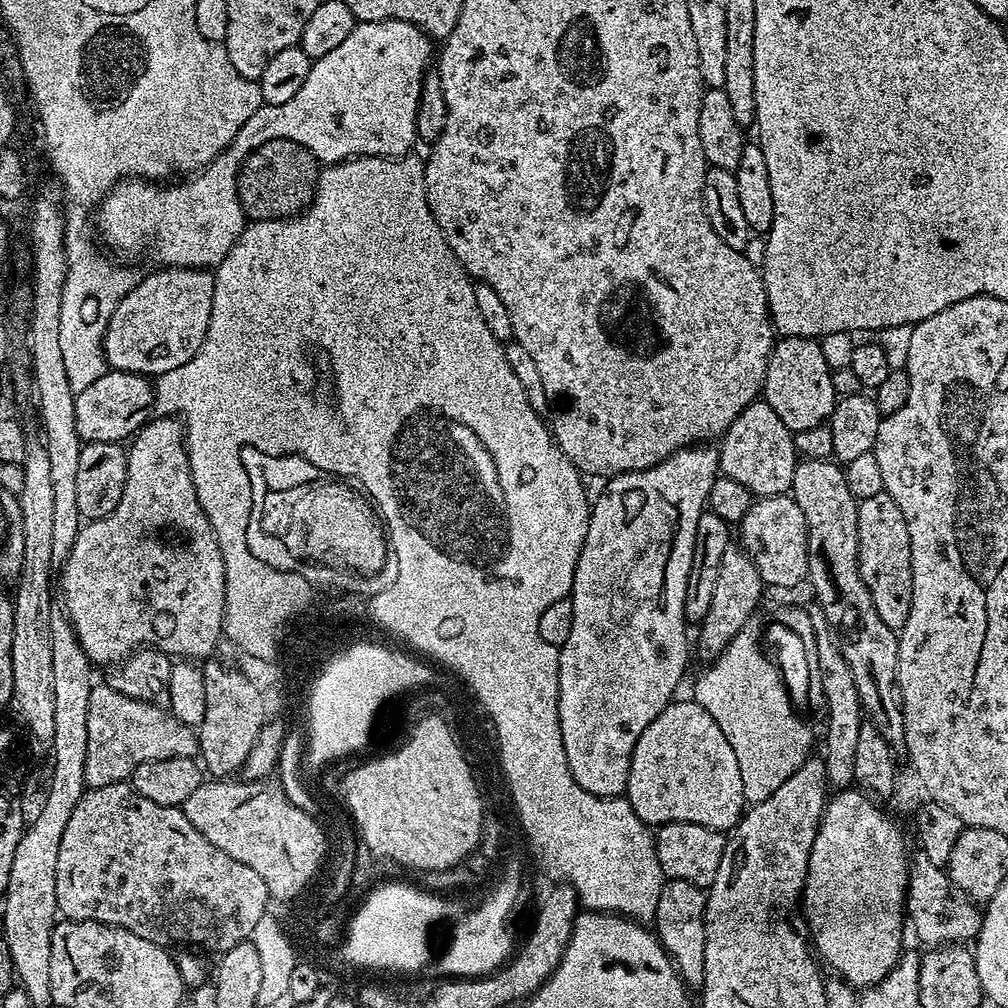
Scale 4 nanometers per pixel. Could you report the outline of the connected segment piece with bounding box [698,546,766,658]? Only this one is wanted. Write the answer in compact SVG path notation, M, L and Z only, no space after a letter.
M730 546L726 554L722 554L722 566L718 574L718 583L714 586L714 602L710 606L710 614L706 614L703 624L699 625L700 652L709 658L715 658L728 647L740 632L745 631L748 619L756 608L756 603L764 596L766 585L754 562L743 547Z

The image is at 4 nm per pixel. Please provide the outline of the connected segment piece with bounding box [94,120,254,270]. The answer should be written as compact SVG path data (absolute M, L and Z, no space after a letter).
M252 120L242 122L242 130L238 130L238 134L229 142L223 153L215 156L212 162L201 168L199 172L189 175L185 179L188 180L185 184L172 182L167 186L161 186L159 183L143 178L129 178L116 183L94 212L96 228L100 231L99 243L113 257L121 256L116 258L124 262L132 262L128 260L136 260L139 256L149 256L150 259L157 260L157 265L169 268L215 269L236 245L236 239L244 233L246 227L246 217L236 189L236 176L240 172L242 162L254 147L253 126Z

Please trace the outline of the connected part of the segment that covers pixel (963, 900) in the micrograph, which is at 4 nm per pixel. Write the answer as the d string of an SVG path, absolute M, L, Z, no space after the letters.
M922 849L913 851L909 857L905 913L911 932L913 930L915 938L924 948L971 941L979 935L983 924L983 915L977 903L958 890L947 871L932 863Z

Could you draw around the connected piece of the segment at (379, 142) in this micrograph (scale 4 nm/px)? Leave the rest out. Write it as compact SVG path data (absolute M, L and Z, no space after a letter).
M369 20L367 22L357 23L356 28L350 34L350 38L346 38L335 50L330 50L330 54L326 54L322 58L313 60L310 74L306 74L306 83L298 89L298 94L294 94L294 98L282 102L282 106L274 106L273 104L262 104L260 111L260 119L262 118L262 136L267 140L289 140L290 142L298 142L302 146L306 146L306 150L310 150L315 154L316 159L325 165L339 164L342 160L350 160L358 156L390 156L399 158L409 155L413 151L412 143L417 143L416 135L416 115L418 114L418 106L420 105L420 84L424 81L425 72L429 71L430 64L428 59L433 59L434 48L432 52L433 41L427 32L421 32L410 22L402 22L401 20Z

